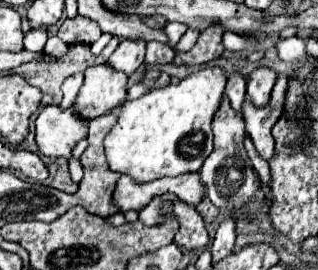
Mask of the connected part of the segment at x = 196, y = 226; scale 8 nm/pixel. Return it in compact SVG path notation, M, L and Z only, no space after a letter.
M172 198L174 202L174 214L180 222L180 230L174 236L174 242L180 244L186 250L204 250L210 244L210 236L206 232L206 224L198 210L194 206L188 206L186 202Z

